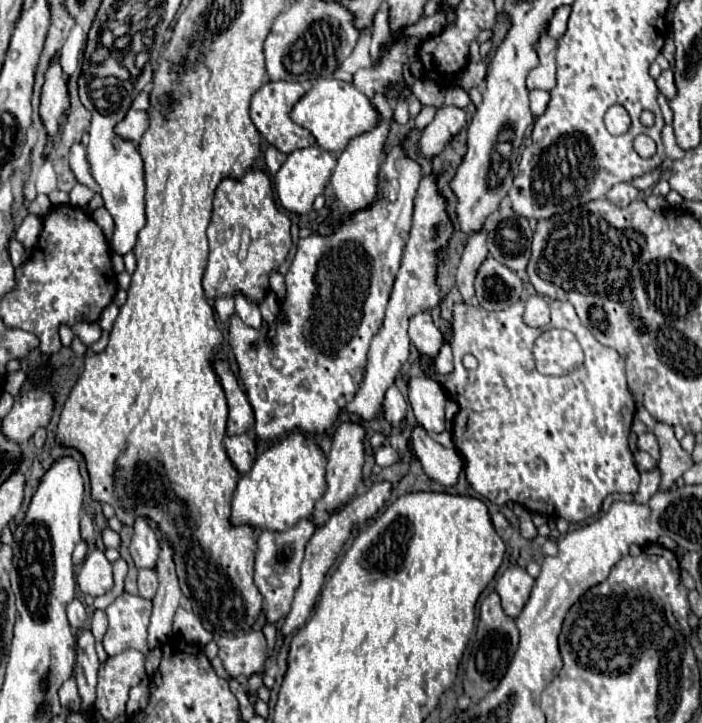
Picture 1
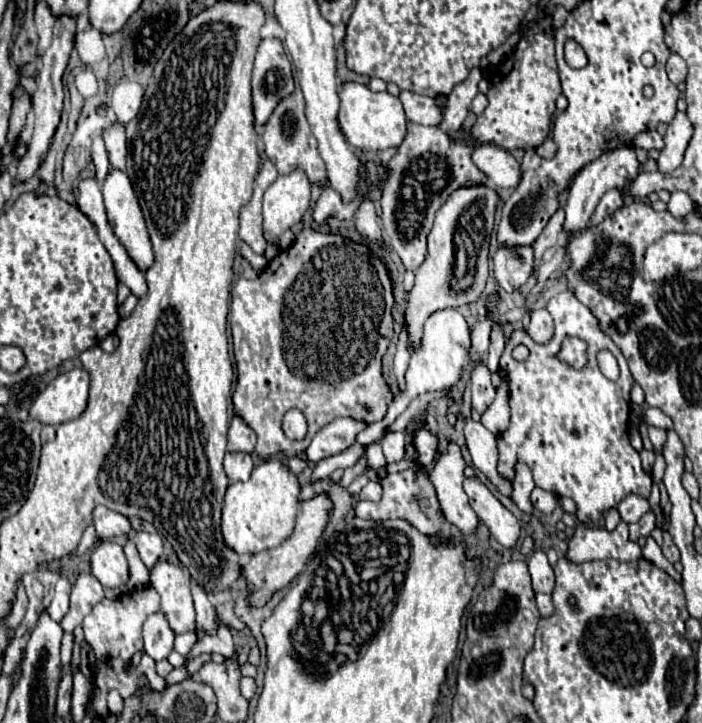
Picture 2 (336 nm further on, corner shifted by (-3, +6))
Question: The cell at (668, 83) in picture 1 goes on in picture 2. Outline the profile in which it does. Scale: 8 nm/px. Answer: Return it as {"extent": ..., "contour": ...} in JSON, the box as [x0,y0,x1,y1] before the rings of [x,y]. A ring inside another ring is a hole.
{"extent":[666,53,686,85],"contour":[[[676,53],[670,55],[670,59],[666,61],[666,73],[668,73],[668,79],[678,85],[680,81],[686,79],[686,63],[682,61],[682,57],[678,57]]]}

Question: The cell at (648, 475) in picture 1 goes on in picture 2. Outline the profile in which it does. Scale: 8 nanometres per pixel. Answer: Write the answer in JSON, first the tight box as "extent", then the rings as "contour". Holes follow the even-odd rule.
{"extent":[618,493,650,523],"contour":[[[634,493],[626,495],[626,497],[622,499],[622,503],[618,505],[620,517],[622,517],[622,521],[626,521],[626,523],[636,523],[648,509],[650,509],[648,501],[646,501],[644,497],[640,497],[640,495],[634,495]]]}

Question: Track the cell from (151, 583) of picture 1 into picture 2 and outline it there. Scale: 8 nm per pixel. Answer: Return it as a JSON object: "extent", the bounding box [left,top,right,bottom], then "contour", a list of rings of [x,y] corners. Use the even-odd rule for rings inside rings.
{"extent":[144,611,174,659],"contour":[[[162,611],[152,613],[144,623],[144,651],[154,659],[166,659],[174,649],[174,631]]]}

